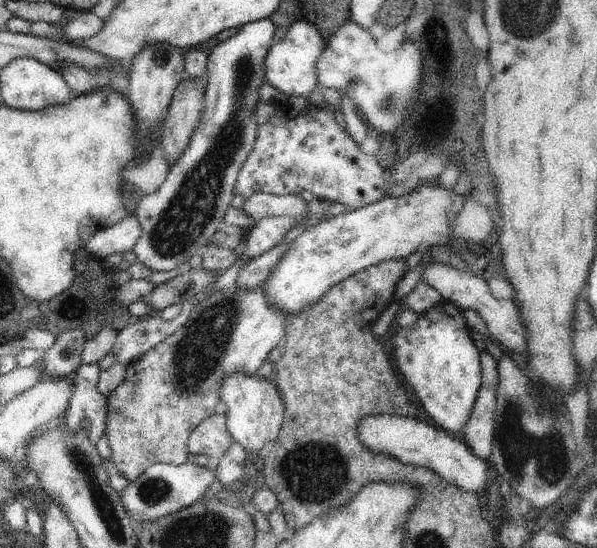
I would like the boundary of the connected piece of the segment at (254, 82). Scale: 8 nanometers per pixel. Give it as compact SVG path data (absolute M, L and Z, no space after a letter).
M267 17L245 26L237 33L209 50L206 62L208 82L204 86L204 108L194 130L191 142L176 160L167 174L165 182L151 194L138 200L135 214L142 228L142 235L132 248L138 260L152 272L169 272L199 253L216 233L224 220L225 212L233 202L238 174L254 149L258 134L255 113L260 101L260 88L266 83L266 58L274 42L275 25Z

